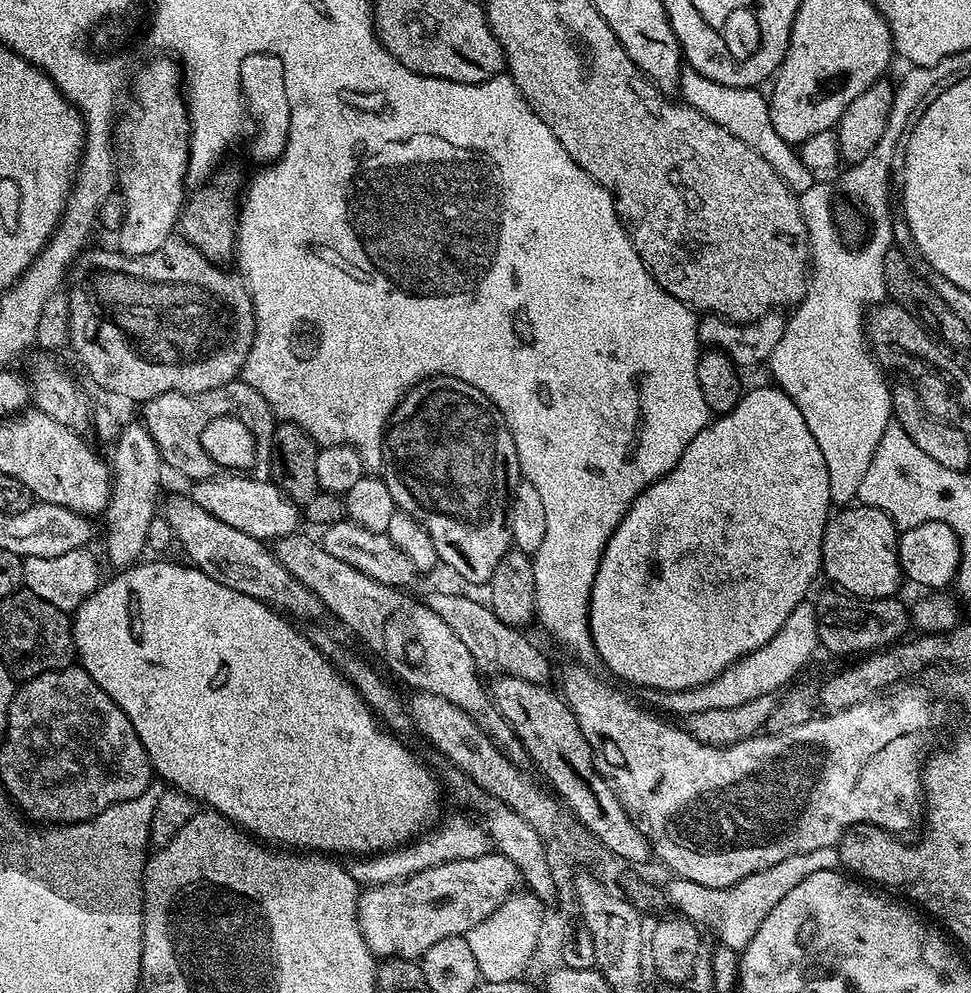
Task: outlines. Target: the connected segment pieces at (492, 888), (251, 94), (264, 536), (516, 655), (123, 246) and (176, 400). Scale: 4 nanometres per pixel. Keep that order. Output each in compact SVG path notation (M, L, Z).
M495 850L484 856L444 858L413 876L365 887L356 897L358 927L373 956L419 961L434 942L451 936L467 937L478 922L492 919L494 910L517 891L520 883L514 862Z
M263 52L248 56L240 64L239 95L244 101L247 115L256 123L256 133L252 136L252 156L260 162L271 162L284 155L290 130L290 102L286 98L286 78L282 61L277 56Z
M210 476L197 479L195 483L196 485L190 489L193 502L198 506L202 506L202 510L214 514L214 518L218 518L218 522L222 522L226 526L234 526L234 530L242 530L242 534L250 534L250 538L275 542L281 540L283 536L293 535L299 529L296 527L302 524L301 509L293 504L280 491L280 488L272 483L271 479L252 480L248 476Z
M432 592L426 597L426 603L434 614L442 618L442 622L446 622L446 626L450 626L450 630L454 630L454 634L458 634L458 638L462 638L466 650L470 650L483 671L485 668L491 674L522 678L534 684L547 681L548 662L543 654L523 636L525 633L521 629L503 624L487 603L479 604L468 596L455 596L452 592Z
M160 58L141 66L130 80L130 92L140 108L132 108L121 115L114 125L114 148L124 155L128 164L118 168L118 196L124 201L124 217L119 232L115 233L115 247L125 256L154 254L173 235L186 203L188 178L188 143L192 124L188 121L188 105L182 91L182 69L175 59Z
M242 378L231 380L229 384L218 386L205 392L167 392L143 401L144 417L142 423L147 428L150 438L158 446L161 461L176 472L190 478L200 478L200 432L212 422L218 422L218 416L234 414L244 420L250 428L256 428L266 438L272 438L274 417L268 400L254 390L252 384Z

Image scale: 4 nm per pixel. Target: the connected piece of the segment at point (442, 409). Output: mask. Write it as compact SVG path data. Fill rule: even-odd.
M430 376L421 384L416 384L408 389L404 393L404 399L393 410L388 429L384 431L382 479L386 482L386 486L390 490L390 498L394 498L397 509L410 514L410 518L414 518L424 527L426 534L430 534L430 542L434 542L437 561L441 565L445 564L450 571L457 572L462 579L469 580L472 584L487 585L494 574L494 566L498 566L498 562L502 562L504 555L513 547L512 530L508 526L508 506L510 493L517 481L521 479L518 450L514 446L514 438L506 426L504 415L492 405L490 398L486 398L486 394L482 394L482 390L461 380L455 380L453 376Z

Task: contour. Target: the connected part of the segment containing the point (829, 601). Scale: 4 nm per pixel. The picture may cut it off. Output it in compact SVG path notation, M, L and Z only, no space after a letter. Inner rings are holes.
M840 590L824 592L820 601L815 601L816 638L821 649L833 652L836 656L852 656L855 652L872 654L895 645L899 637L910 628L910 612L900 598L883 600L859 600Z

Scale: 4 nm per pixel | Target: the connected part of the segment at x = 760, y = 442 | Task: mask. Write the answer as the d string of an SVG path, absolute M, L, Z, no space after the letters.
M777 386L771 388L752 388L743 393L736 407L726 413L717 415L701 432L694 434L694 438L686 446L686 450L682 450L682 454L678 457L676 465L674 465L666 475L655 480L651 488L643 488L636 495L634 502L628 506L628 513L622 518L620 525L612 532L611 538L606 542L604 553L600 559L600 569L592 583L592 593L588 599L588 629L592 635L592 644L596 647L596 656L601 660L614 675L617 681L625 680L628 684L637 684L640 688L657 688L660 692L684 692L687 693L693 688L701 688L704 684L708 684L715 676L722 675L725 670L730 667L735 660L740 660L743 656L750 655L754 650L758 650L762 646L766 646L770 642L770 638L774 638L778 634L778 630L782 630L782 626L786 622L786 618L790 618L790 614L799 604L805 603L808 587L819 577L822 572L822 538L824 537L824 528L828 525L830 519L830 511L828 507L833 507L833 500L830 494L830 474L828 473L826 460L823 457L822 450L819 449L818 442L815 441L814 435L810 432L804 417L798 406L790 397Z

